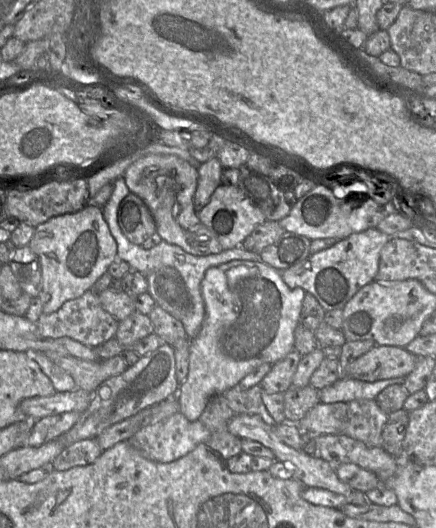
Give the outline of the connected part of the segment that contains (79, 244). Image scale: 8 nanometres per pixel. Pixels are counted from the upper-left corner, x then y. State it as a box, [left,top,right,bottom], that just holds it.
[29,203,117,313]

